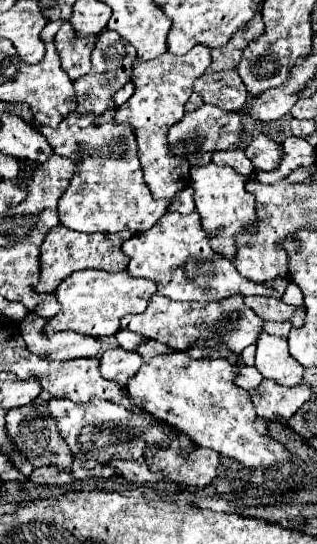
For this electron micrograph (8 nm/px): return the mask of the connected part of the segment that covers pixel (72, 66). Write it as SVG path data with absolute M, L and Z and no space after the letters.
M65 22L61 30L55 34L55 46L61 58L63 70L69 74L71 80L77 80L79 76L87 74L91 70L91 50L97 42L97 36L79 36L75 28Z

